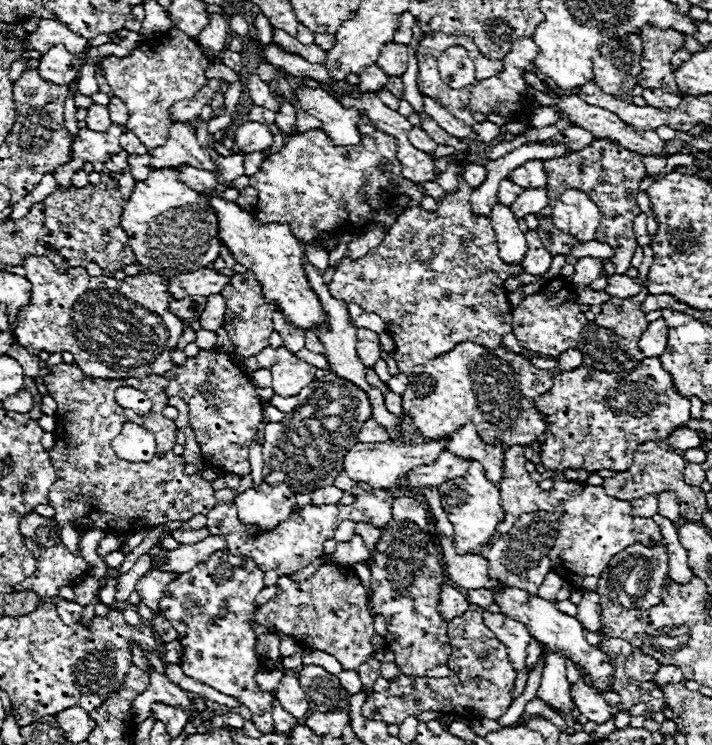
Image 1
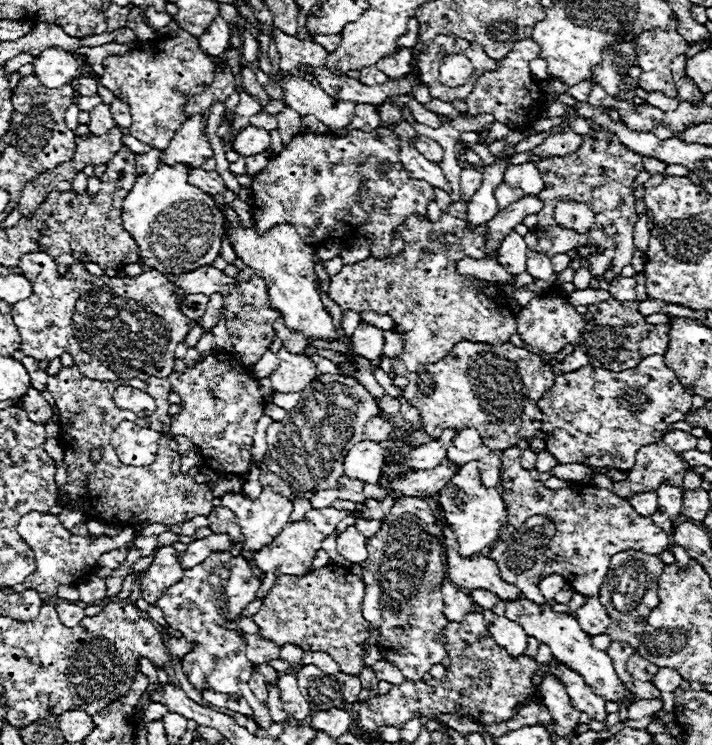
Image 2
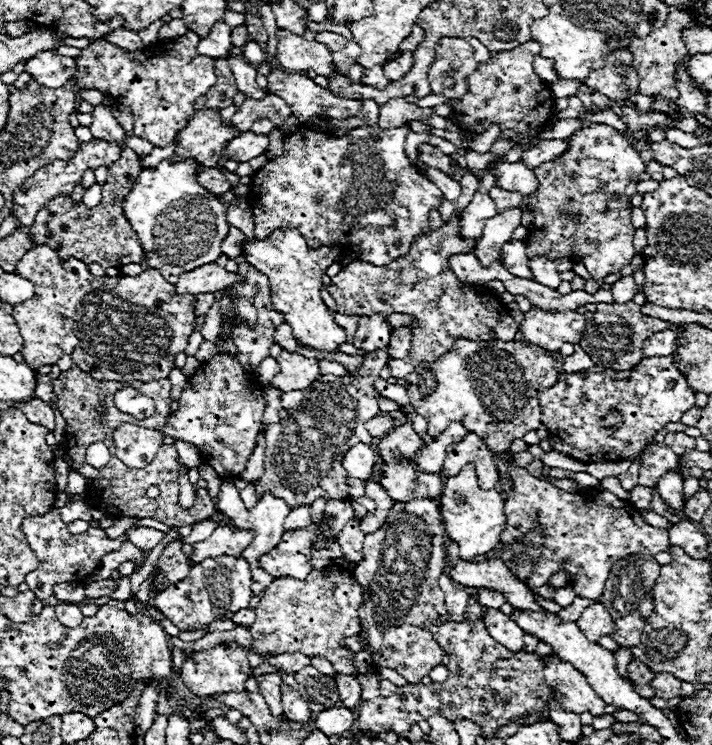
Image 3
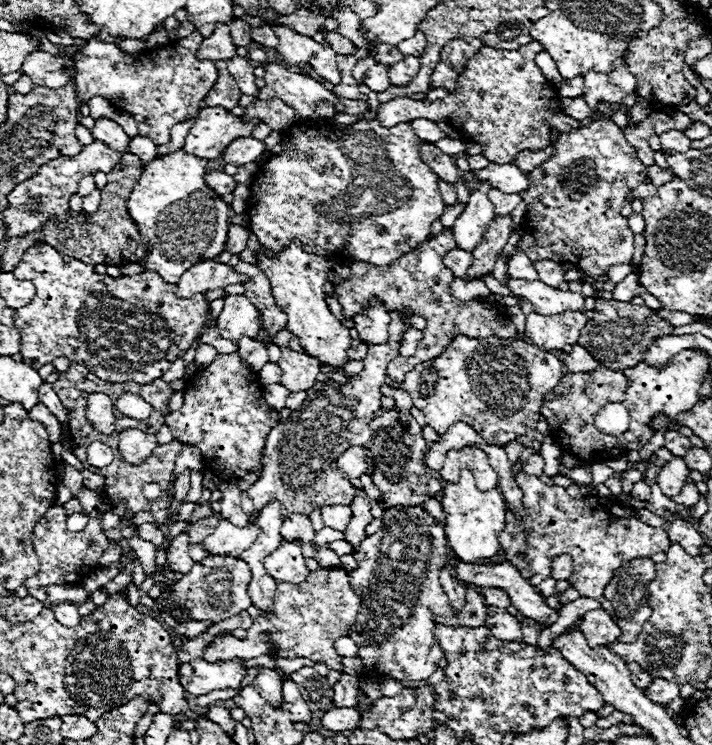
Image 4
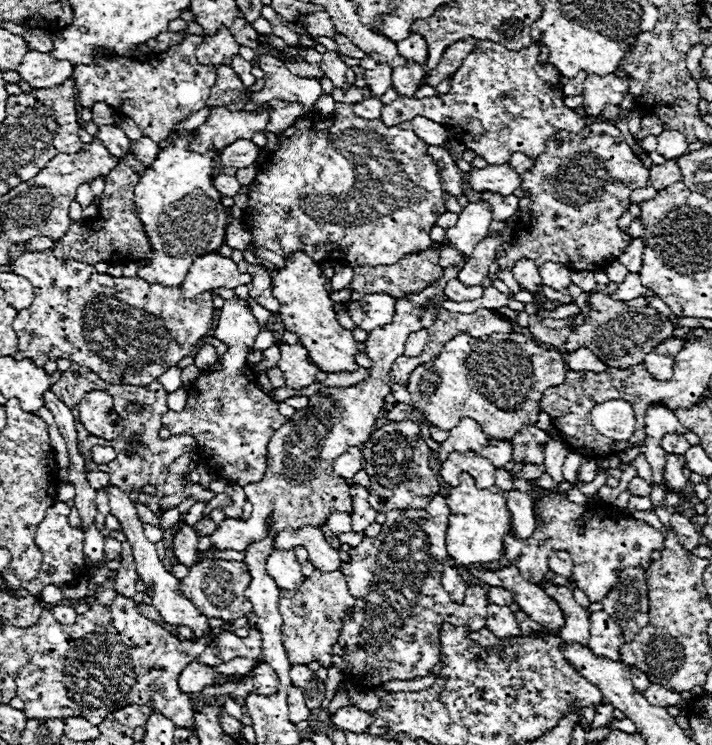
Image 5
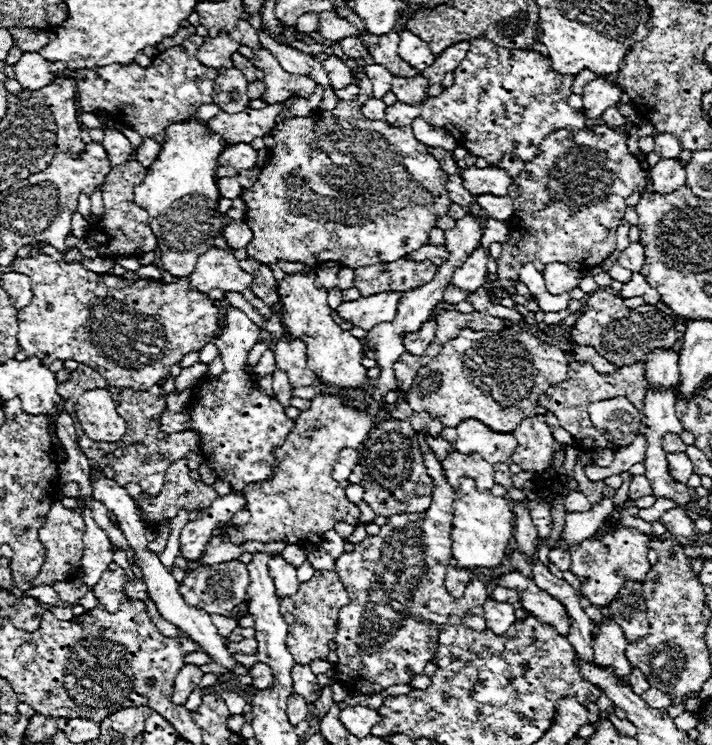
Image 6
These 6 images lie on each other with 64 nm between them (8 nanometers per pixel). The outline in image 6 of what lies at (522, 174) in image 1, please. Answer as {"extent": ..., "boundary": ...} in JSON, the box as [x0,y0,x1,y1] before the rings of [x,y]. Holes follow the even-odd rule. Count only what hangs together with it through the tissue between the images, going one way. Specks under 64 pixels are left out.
{"extent":[462,166,514,196],"boundary":[[[488,166],[488,168],[466,168],[462,170],[462,180],[464,188],[474,194],[494,194],[494,196],[508,196],[508,190],[514,182],[514,178],[498,166]]]}

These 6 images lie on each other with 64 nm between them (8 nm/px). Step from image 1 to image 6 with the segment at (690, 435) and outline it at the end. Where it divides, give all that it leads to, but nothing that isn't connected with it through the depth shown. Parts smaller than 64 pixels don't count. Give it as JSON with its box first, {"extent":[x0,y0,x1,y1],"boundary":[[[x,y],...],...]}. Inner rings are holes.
{"extent":[662,434,688,452],"boundary":[[[668,434],[662,438],[662,448],[664,452],[684,452],[688,446],[680,440],[678,434]]]}

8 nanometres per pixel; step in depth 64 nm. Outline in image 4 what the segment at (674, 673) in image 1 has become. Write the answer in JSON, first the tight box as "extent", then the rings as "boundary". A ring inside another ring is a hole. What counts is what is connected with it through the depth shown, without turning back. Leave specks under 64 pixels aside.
{"extent":[646,678,678,704],"boundary":[[[654,678],[652,684],[646,688],[646,696],[650,700],[656,700],[658,704],[668,704],[670,700],[674,700],[678,694],[678,684],[676,682],[670,682],[670,680],[664,680],[664,678]]]}

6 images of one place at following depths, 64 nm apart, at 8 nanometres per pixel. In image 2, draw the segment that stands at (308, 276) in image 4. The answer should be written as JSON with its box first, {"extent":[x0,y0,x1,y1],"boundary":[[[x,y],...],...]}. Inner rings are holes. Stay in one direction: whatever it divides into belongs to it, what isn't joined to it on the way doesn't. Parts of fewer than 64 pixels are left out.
{"extent":[220,204,344,340],"boundary":[[[222,204],[220,210],[224,212],[226,234],[232,242],[236,256],[266,282],[270,306],[282,314],[284,324],[288,324],[288,328],[304,332],[306,338],[336,340],[338,332],[332,324],[330,314],[326,312],[326,308],[320,300],[320,294],[318,294],[318,278],[314,274],[314,260],[320,258],[322,262],[328,262],[334,256],[338,256],[344,246],[340,242],[328,242],[320,248],[314,248],[298,236],[296,228],[292,228],[292,224],[278,224],[278,226],[272,226],[270,230],[266,230],[264,234],[258,234],[256,226],[252,226],[252,228],[240,226],[238,216],[230,206]]]}

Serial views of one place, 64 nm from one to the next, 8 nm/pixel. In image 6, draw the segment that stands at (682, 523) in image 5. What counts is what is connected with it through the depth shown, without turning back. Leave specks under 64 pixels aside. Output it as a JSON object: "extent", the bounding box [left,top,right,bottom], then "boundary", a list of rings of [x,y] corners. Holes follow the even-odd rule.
{"extent":[660,508,694,546],"boundary":[[[672,508],[666,514],[662,514],[660,522],[670,530],[672,536],[676,536],[684,546],[692,546],[694,544],[694,522],[686,516],[686,512],[682,508]]]}

